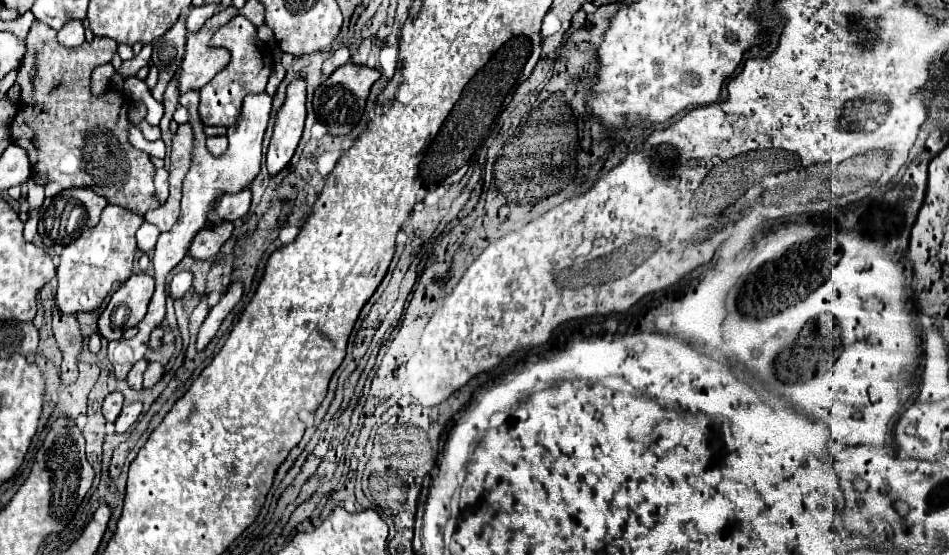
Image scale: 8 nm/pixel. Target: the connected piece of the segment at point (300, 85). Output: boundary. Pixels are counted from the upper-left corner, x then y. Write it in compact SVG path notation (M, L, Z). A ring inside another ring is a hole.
M293 80L287 88L287 98L277 112L275 130L267 150L267 170L271 176L279 174L295 154L297 142L305 122L305 82Z

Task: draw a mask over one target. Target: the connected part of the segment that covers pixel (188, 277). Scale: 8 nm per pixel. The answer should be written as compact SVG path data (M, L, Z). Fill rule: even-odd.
M177 272L169 284L169 294L171 294L171 298L183 296L191 290L191 286L193 286L193 274L191 272Z

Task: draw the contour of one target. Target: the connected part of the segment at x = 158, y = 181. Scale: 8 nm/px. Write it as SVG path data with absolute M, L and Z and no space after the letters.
M161 168L161 170L157 170L155 172L155 200L159 202L159 204L163 204L165 200L167 200L167 196L169 196L169 182L167 182L167 170L165 168Z

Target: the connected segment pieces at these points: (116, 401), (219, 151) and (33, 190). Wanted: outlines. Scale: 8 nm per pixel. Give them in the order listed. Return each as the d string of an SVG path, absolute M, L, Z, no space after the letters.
M121 392L109 394L105 398L105 402L103 402L103 416L107 418L107 422L115 422L117 416L119 416L119 412L121 412L121 408L123 408L123 396L121 396Z
M215 136L215 138L207 138L207 150L213 156L223 156L227 150L227 138L225 136Z
M29 178L27 180L29 184L29 194L27 194L27 202L29 202L29 216L33 212L37 212L45 200L45 194L43 194L43 186L41 186L41 180L39 178Z

